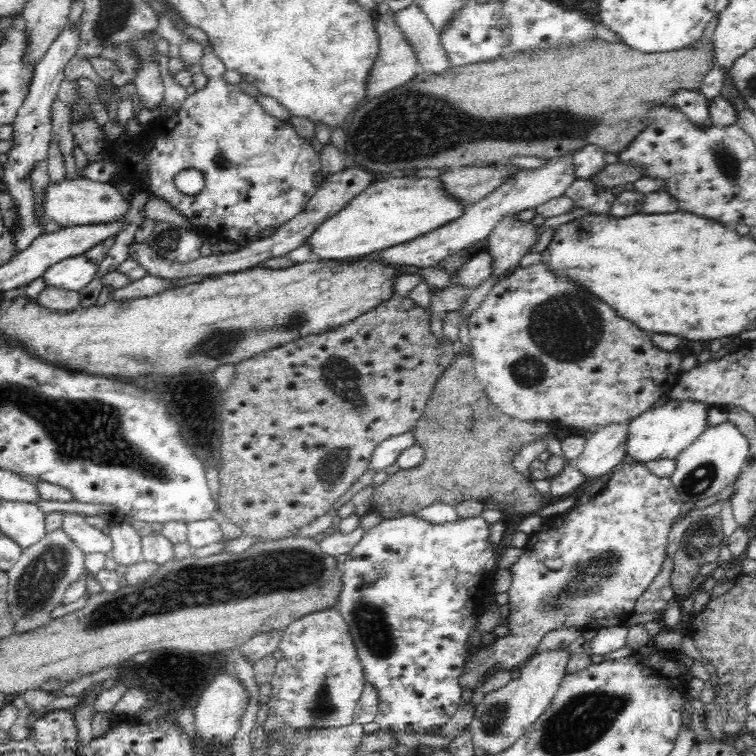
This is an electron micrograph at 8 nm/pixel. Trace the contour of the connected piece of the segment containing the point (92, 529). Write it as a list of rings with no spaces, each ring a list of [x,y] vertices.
[[[66,512],[62,514],[60,529],[85,555],[92,552],[111,552],[111,538],[102,533],[100,524],[96,521],[74,512]]]

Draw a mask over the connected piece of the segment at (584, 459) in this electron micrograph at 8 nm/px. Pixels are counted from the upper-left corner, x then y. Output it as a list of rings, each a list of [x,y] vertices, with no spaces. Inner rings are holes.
[[[628,422],[611,424],[585,437],[585,446],[574,463],[585,480],[594,480],[610,473],[626,455]]]

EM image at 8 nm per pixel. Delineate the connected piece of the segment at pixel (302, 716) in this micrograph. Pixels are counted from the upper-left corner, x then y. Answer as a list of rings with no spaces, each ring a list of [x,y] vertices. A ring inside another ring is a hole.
[[[332,607],[314,611],[292,622],[282,632],[278,645],[282,658],[277,661],[270,682],[269,715],[265,732],[291,726],[292,728],[336,728],[353,723],[366,679],[363,664],[342,613]]]

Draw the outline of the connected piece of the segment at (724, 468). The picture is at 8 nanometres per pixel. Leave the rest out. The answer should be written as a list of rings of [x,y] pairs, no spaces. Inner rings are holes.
[[[732,422],[706,427],[706,430],[674,458],[674,473],[669,477],[682,502],[698,502],[718,495],[722,489],[735,483],[748,458],[746,437]]]

